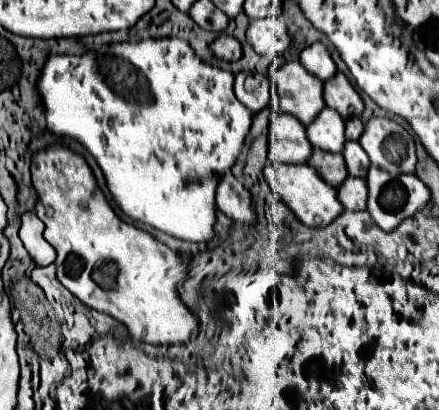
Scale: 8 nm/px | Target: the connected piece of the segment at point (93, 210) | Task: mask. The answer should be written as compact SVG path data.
M49 145L37 151L31 157L31 177L39 197L35 213L45 223L43 237L57 251L57 279L85 305L121 321L133 339L153 345L189 341L197 319L177 299L177 287L187 277L185 257L119 219L99 197L99 185L87 161L69 147Z

